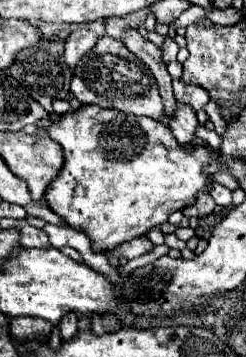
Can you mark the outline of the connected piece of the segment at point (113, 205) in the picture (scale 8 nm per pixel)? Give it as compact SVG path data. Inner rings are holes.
M86 104L76 112L66 112L48 126L48 136L64 150L64 166L46 192L48 206L60 214L72 228L82 230L92 240L96 252L106 252L122 242L144 236L150 228L168 220L168 216L196 202L196 194L208 192L214 184L212 174L220 172L220 152L210 146L180 146L172 130L158 120L146 118L146 132L128 124L126 116L112 108Z

